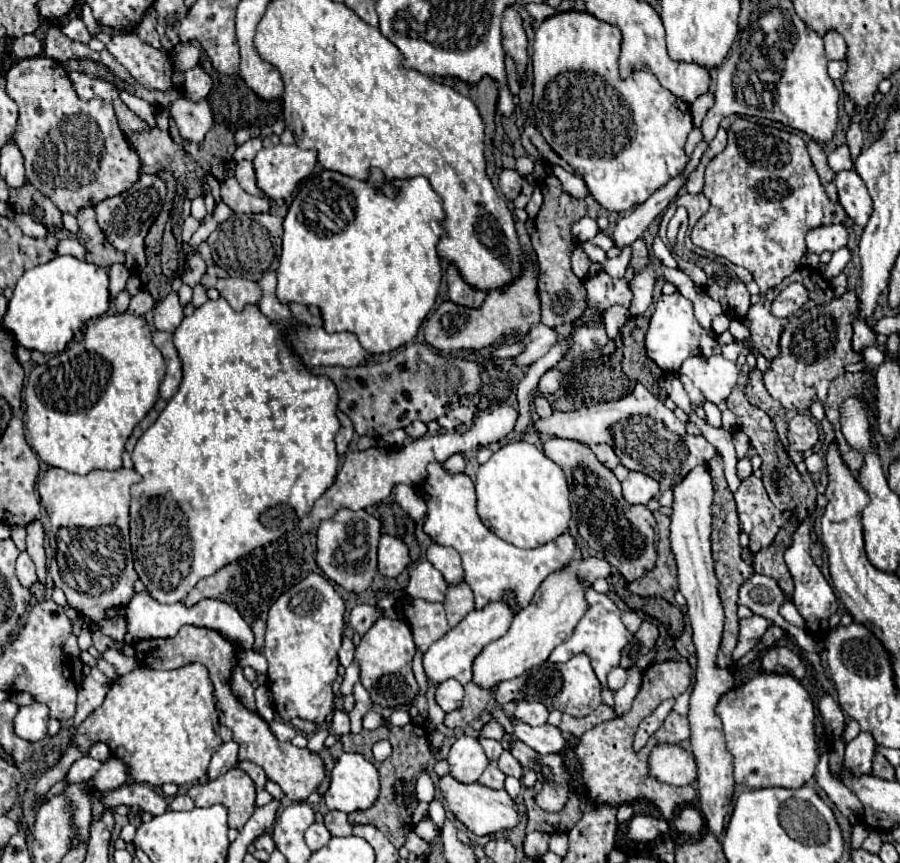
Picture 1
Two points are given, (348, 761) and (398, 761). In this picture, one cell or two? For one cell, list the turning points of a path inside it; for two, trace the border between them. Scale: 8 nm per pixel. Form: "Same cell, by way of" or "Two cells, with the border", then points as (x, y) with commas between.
Two cells, with the border (345, 752), (362, 754), (369, 762), (372, 762), (373, 766), (377, 768), (380, 780), (379, 795), (375, 804), (368, 810), (357, 810), (348, 815)

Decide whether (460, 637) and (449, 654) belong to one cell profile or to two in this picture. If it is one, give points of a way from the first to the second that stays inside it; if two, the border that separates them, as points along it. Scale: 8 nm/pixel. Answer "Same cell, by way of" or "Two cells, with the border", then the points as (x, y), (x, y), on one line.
Same cell, by way of (453, 647)

